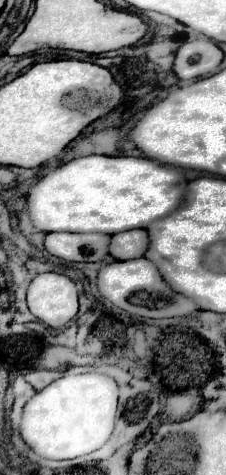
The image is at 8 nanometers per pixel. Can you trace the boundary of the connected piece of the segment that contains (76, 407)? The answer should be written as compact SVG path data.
M100 373L68 375L62 385L58 379L42 391L36 391L22 407L20 437L30 451L44 459L76 459L88 455L100 449L114 429L118 397L112 395L118 395L116 383Z

